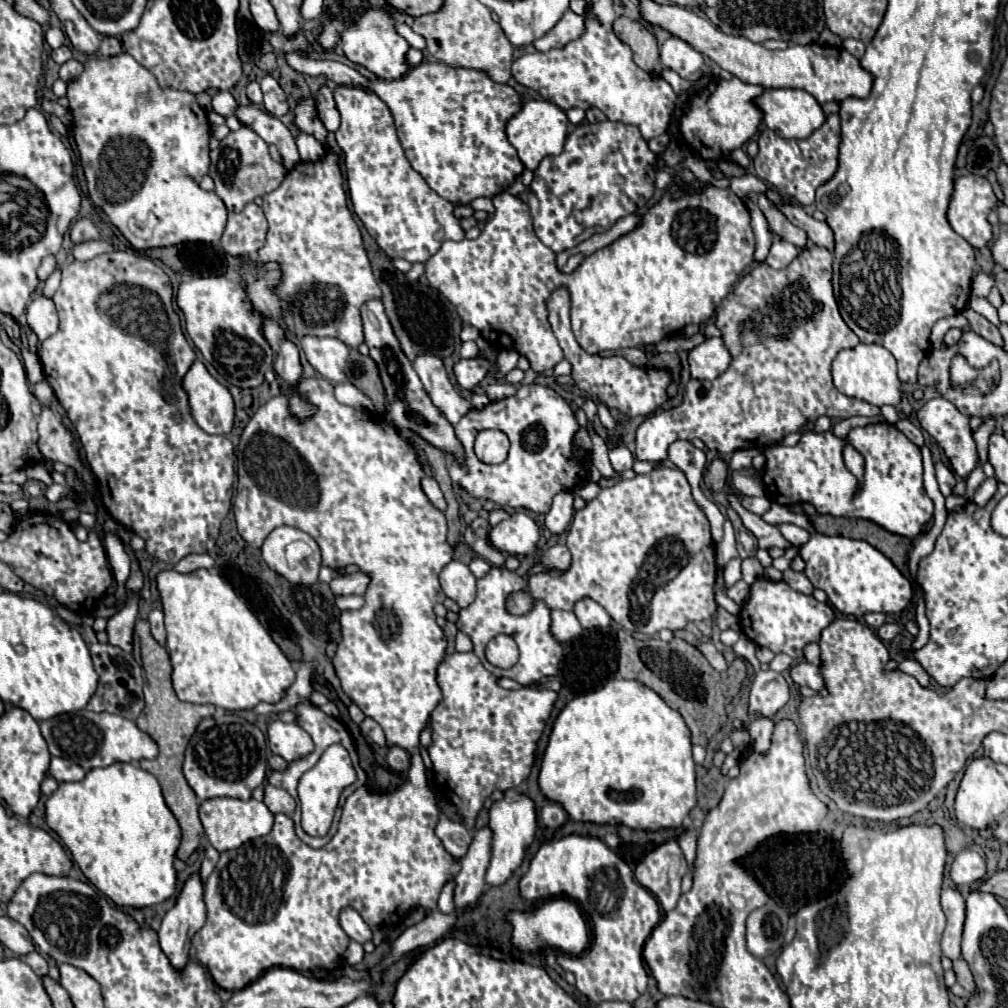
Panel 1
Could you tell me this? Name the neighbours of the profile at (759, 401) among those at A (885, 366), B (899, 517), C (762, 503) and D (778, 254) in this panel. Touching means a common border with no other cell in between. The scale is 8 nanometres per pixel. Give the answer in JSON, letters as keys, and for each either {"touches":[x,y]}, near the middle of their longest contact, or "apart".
{"A":{"touches":[838,389]},"B":{"touches":[771,445]},"C":"apart","D":{"touches":[785,268]}}

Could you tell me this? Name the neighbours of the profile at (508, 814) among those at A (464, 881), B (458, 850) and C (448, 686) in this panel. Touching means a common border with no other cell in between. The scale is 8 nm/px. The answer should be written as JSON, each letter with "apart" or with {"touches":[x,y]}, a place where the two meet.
{"A":{"touches":[491,854]},"B":"apart","C":{"touches":[513,787]}}

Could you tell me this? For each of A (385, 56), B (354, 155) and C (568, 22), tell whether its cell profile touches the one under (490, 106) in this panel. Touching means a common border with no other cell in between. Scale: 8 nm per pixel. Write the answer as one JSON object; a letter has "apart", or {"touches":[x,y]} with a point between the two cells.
{"A":{"touches":[393,79]},"B":{"touches":[399,140]},"C":"apart"}

